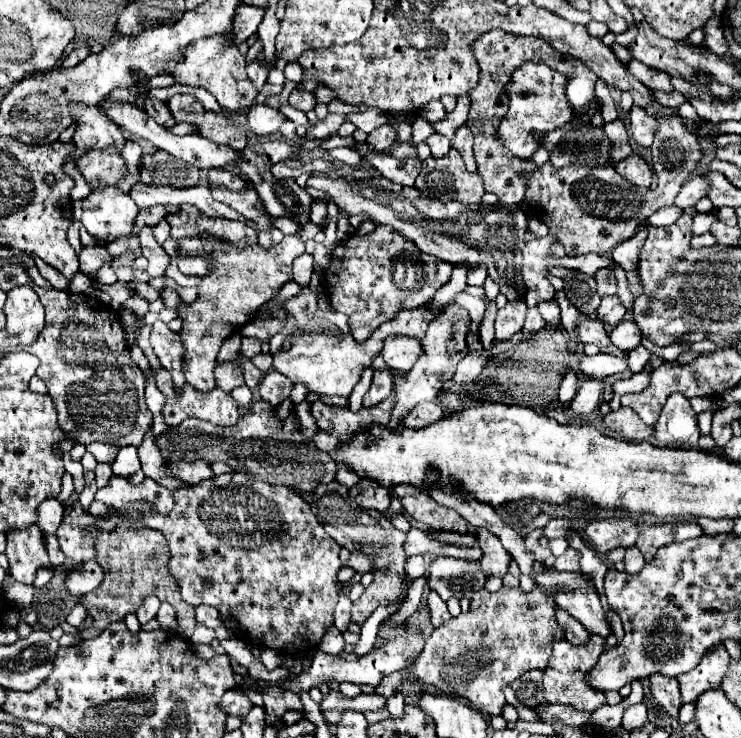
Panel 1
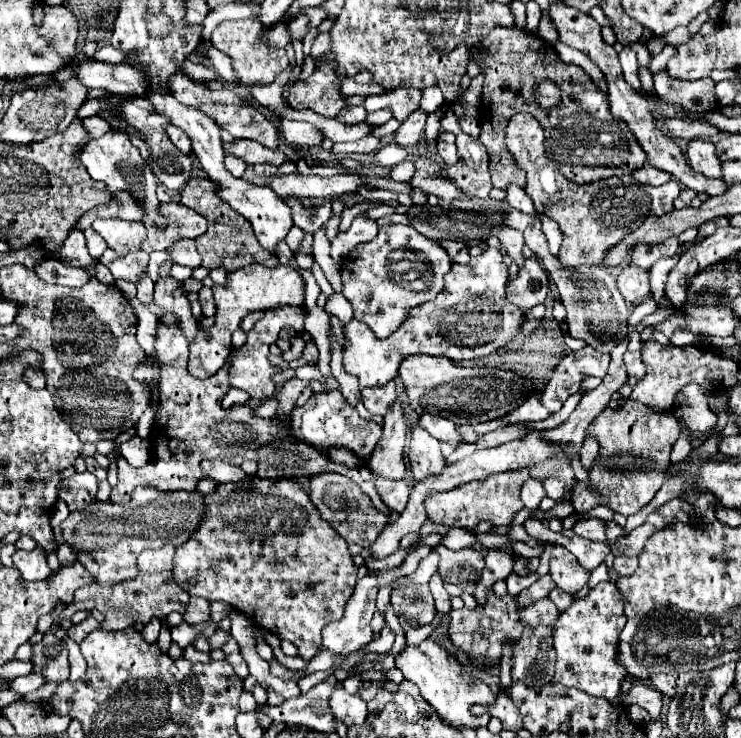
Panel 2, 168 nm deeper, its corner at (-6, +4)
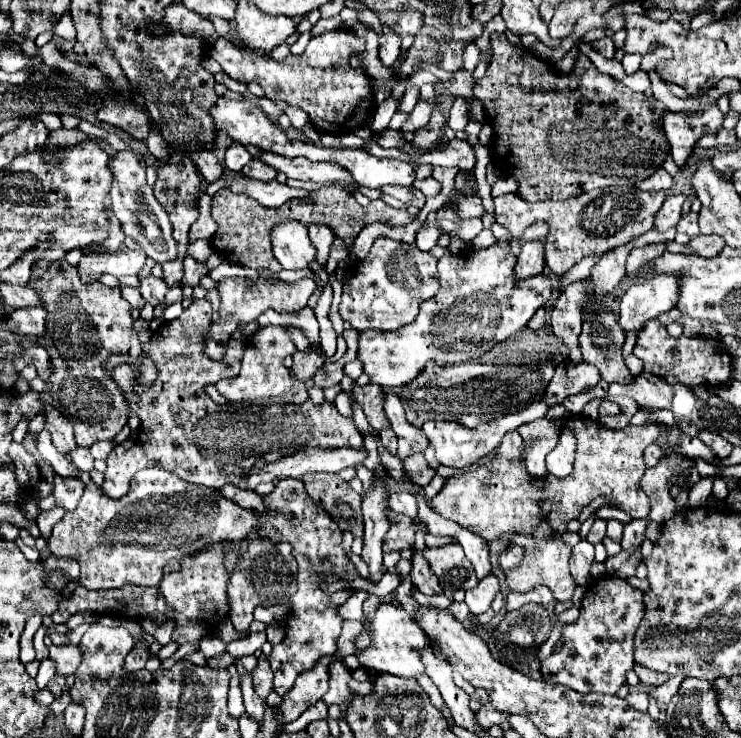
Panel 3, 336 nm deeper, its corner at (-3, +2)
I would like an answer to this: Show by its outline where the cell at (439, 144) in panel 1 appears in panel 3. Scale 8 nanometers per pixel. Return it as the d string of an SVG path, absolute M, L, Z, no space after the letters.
M451 140L445 150L431 150L425 154L425 164L433 166L455 166L455 168L475 168L475 148L465 140Z

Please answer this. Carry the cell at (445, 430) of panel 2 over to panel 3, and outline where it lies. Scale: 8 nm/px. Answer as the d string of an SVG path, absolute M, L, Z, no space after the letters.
M539 400L539 402L533 402L529 408L521 410L519 414L507 414L507 416L501 416L497 420L481 422L475 428L463 426L459 422L425 422L423 432L427 434L429 444L435 448L435 458L439 460L441 466L449 466L449 468L455 468L455 470L467 470L467 468L475 466L479 462L479 458L483 458L491 450L495 450L509 430L517 430L519 426L523 426L527 422L533 422L537 418L545 418L547 410L549 408L545 406L545 402Z

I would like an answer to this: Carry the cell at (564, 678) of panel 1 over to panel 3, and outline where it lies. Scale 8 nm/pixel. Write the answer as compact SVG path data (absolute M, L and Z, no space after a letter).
M601 576L595 582L599 584L589 586L585 592L579 620L567 626L561 636L565 648L541 664L541 674L547 682L565 684L581 694L615 694L623 686L625 674L635 666L633 638L641 624L645 602L643 592L619 576Z

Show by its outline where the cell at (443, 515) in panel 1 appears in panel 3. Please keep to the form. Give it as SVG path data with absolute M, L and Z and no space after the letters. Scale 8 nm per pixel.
M575 416L575 418L563 420L563 428L569 428L577 440L573 472L567 478L555 478L551 474L547 474L545 478L531 476L527 472L523 456L521 456L523 454L523 438L515 430L515 432L505 434L505 438L499 446L499 452L491 462L487 462L485 466L481 466L477 470L447 478L443 490L433 498L433 510L439 516L449 518L475 534L481 532L487 542L501 540L507 548L511 548L511 546L523 548L523 560L515 568L515 576L505 576L507 586L511 590L527 592L537 584L545 584L553 592L555 600L559 600L559 602L571 600L573 592L575 592L575 580L571 578L571 572L569 572L571 546L563 544L563 540L561 540L561 536L567 532L565 524L573 518L579 518L581 510L585 506L589 506L589 502L595 500L597 496L615 498L621 504L621 508L625 508L625 512L629 512L633 518L645 518L649 514L651 506L649 506L647 494L643 490L639 490L639 480L645 474L643 450L649 444L653 444L659 436L657 426L627 426L623 430L613 430L613 428L607 428L599 422L595 422L595 420L589 420L587 416Z

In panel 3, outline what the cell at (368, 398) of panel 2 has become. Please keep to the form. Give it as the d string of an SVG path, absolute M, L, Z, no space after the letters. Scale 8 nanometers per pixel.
M367 384L367 386L355 386L351 388L351 394L355 398L355 402L363 408L367 422L371 424L373 430L383 430L389 426L387 416L383 414L383 390L375 384Z

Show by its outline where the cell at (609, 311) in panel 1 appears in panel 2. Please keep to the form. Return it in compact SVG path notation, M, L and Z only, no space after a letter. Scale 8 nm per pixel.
M624 266L622 272L618 274L616 284L618 284L618 290L628 304L642 302L650 296L650 280L644 274L646 272L642 272L638 268L628 268L628 266Z

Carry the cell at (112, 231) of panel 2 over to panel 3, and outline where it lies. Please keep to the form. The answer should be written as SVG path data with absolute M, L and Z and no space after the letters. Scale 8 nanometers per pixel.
M115 252L115 254L87 254L79 260L77 270L83 282L95 282L101 274L111 274L115 278L121 276L137 276L145 266L147 256L143 252Z

